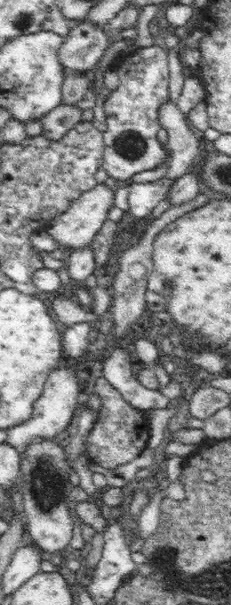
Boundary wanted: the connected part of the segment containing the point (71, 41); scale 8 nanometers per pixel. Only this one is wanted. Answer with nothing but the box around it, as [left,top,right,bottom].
[57,20,110,77]

